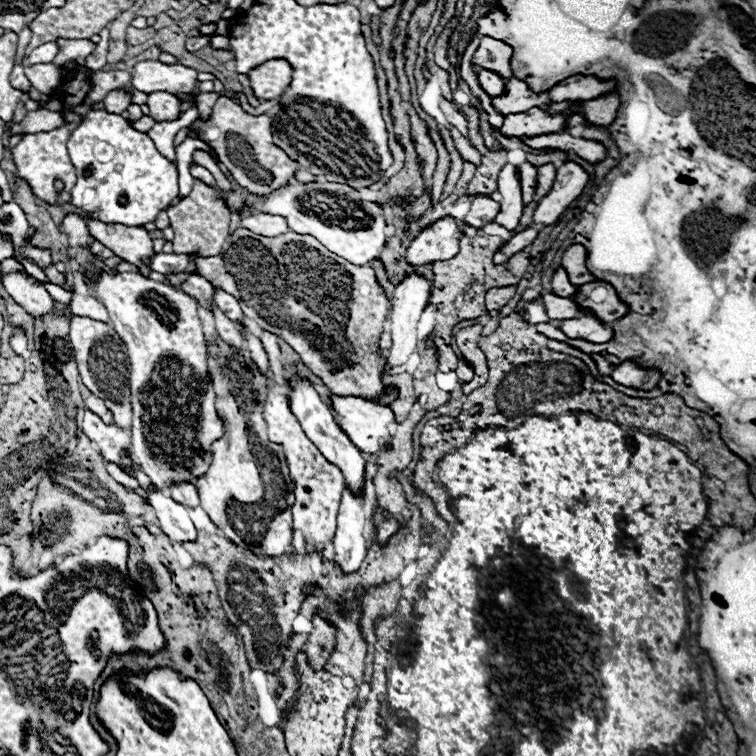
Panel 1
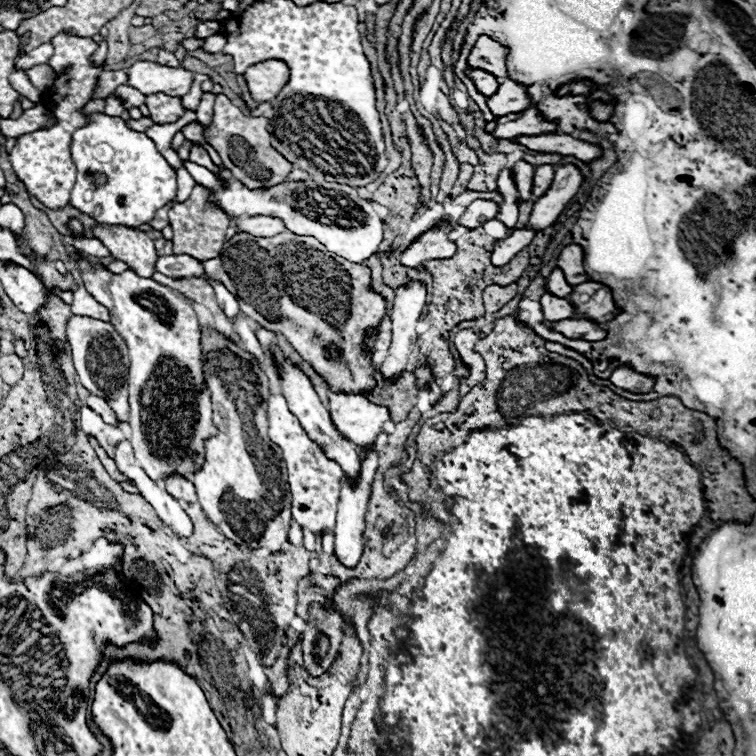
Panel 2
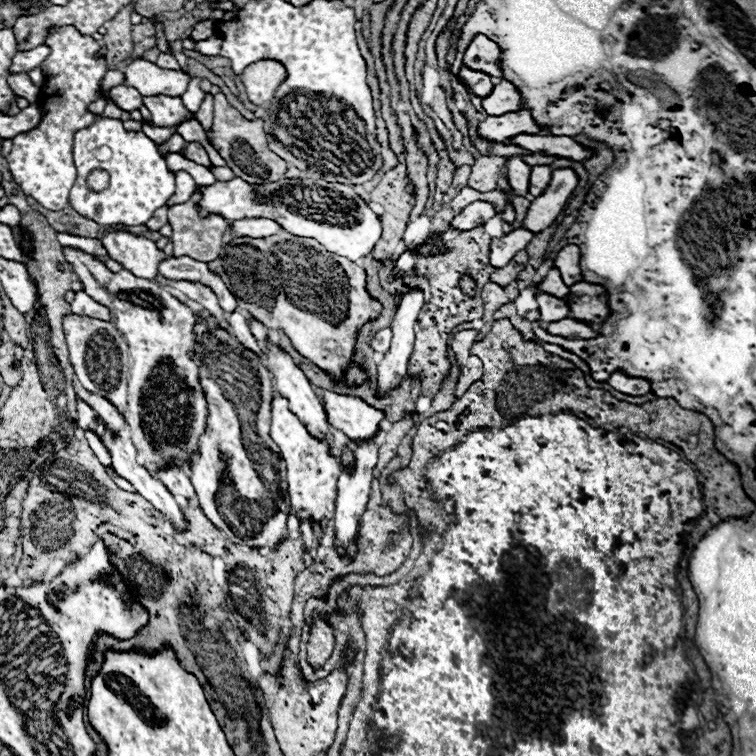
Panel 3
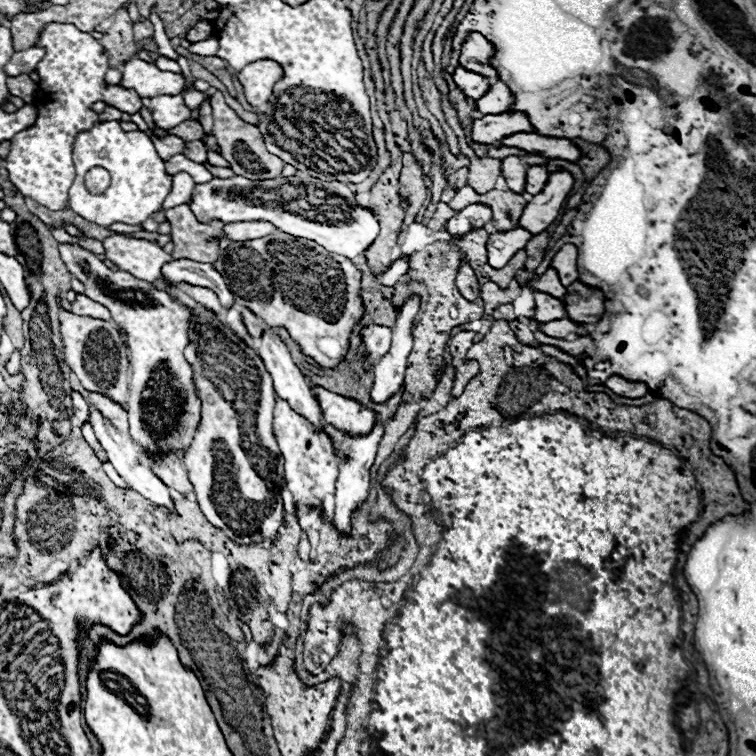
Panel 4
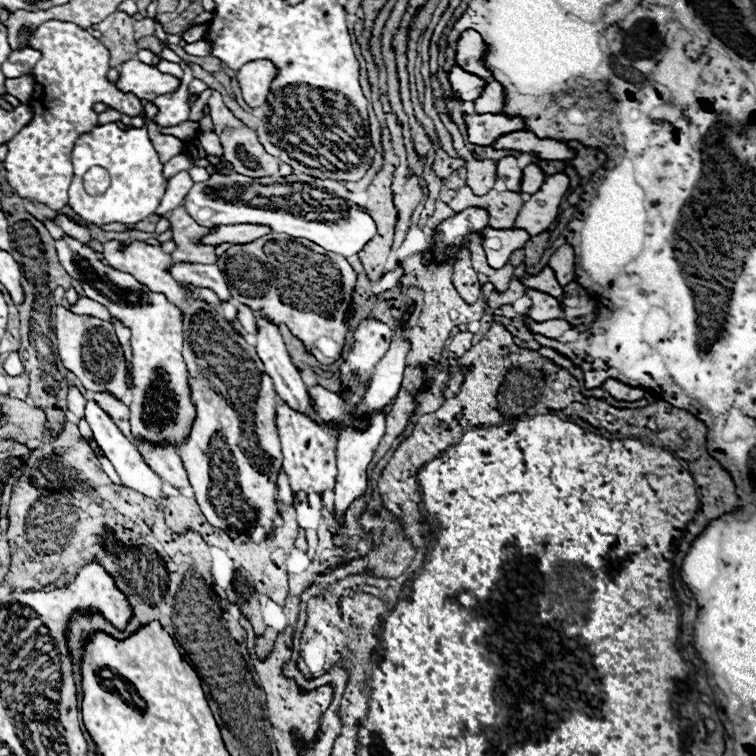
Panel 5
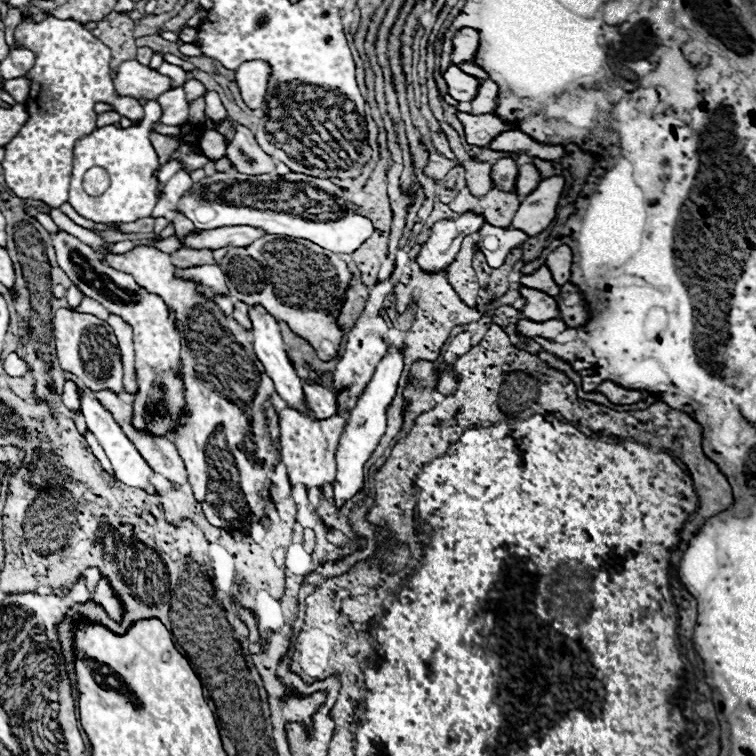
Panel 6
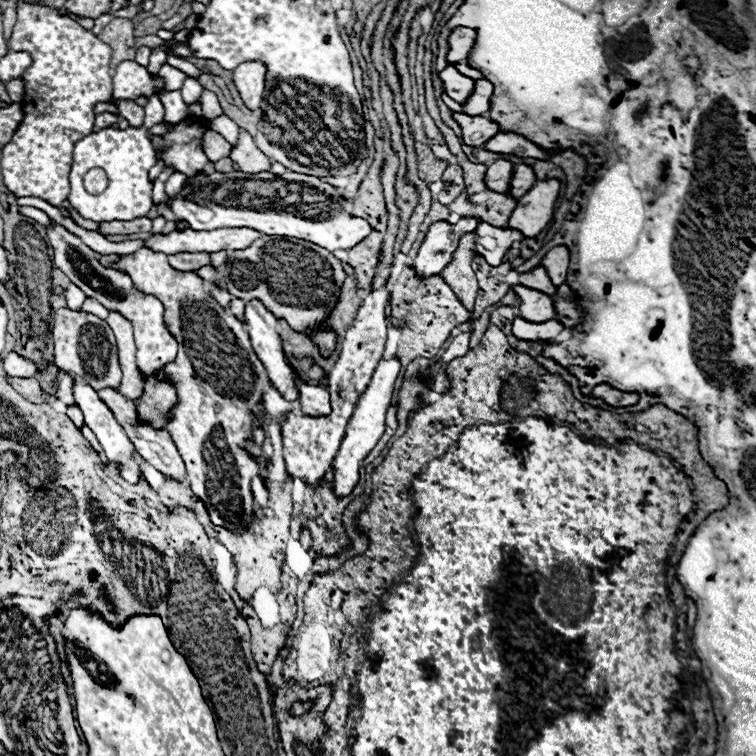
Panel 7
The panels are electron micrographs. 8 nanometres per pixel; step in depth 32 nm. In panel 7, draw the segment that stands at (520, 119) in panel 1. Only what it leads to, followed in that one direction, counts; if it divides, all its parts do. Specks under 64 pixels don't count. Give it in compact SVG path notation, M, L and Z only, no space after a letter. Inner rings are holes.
M462 112L452 114L462 130L462 142L466 146L484 146L484 140L490 140L498 132L498 124L492 124L486 116L468 116Z

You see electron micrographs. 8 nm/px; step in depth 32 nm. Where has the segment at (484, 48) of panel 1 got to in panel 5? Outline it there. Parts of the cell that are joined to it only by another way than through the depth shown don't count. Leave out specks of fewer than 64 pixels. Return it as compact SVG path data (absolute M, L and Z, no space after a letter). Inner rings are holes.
M464 30L458 38L458 50L456 50L456 66L460 66L462 70L480 76L482 80L492 80L492 74L484 68L482 60L482 52L484 52L484 42L482 36L476 30Z

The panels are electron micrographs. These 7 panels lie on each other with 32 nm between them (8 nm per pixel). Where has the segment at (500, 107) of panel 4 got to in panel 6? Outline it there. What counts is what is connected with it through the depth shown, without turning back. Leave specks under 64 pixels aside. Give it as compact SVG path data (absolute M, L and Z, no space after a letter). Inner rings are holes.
M480 80L480 90L470 102L470 112L492 112L496 108L498 88L490 80Z

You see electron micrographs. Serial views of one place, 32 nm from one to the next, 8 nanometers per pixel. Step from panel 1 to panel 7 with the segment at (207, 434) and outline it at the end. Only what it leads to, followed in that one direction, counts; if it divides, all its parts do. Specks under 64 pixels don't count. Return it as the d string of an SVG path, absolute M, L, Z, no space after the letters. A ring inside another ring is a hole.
M50 220L50 224L52 226L46 228L46 234L48 234L48 242L54 250L54 266L60 268L80 290L84 290L86 296L96 298L108 310L116 310L116 312L124 314L128 320L132 320L134 342L136 342L136 362L138 362L140 370L144 374L152 374L162 364L174 360L178 344L162 322L164 308L160 306L160 300L156 300L154 296L144 296L144 294L136 292L128 274L104 268L98 262L98 258L94 256L96 252L90 250L76 234L68 232L64 226L56 224L54 220ZM150 378L144 384L144 396L138 400L138 416L150 420L154 426L166 424L166 410L176 402L176 390L170 384Z

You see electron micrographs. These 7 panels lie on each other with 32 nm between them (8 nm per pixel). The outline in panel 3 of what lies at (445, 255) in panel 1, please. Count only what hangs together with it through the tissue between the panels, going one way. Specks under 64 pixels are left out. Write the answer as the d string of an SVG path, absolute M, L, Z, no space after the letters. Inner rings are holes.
M404 252L404 254L396 260L394 272L396 272L396 274L400 274L400 272L406 274L410 268L414 268L414 256L416 256L416 252Z

